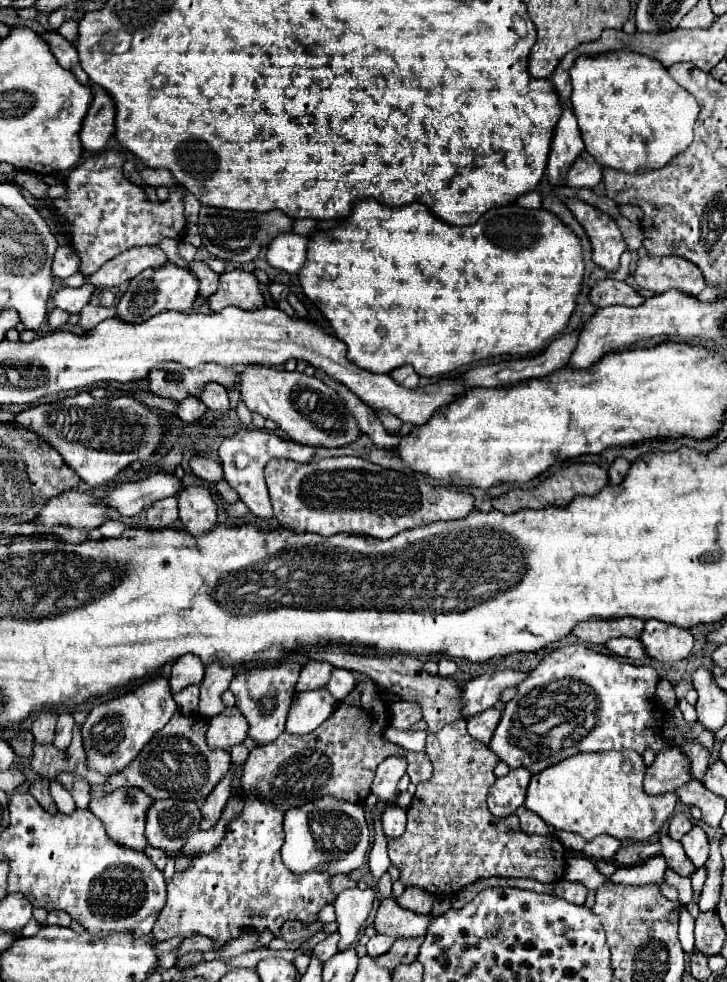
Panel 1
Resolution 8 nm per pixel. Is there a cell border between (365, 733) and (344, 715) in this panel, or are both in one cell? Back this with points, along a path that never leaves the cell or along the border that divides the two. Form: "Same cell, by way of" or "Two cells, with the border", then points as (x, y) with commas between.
Same cell, by way of (354, 722)

